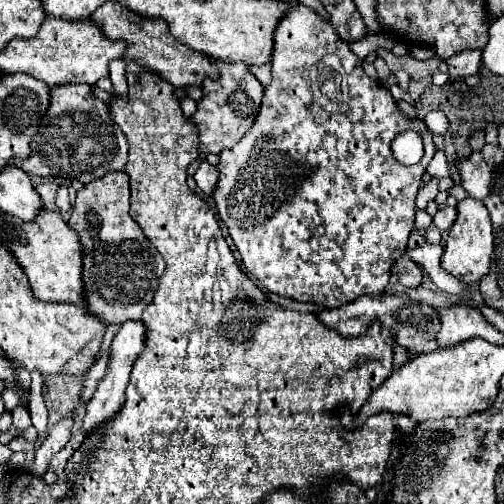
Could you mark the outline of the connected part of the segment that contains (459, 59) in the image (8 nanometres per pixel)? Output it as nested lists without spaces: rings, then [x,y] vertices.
[[[463,50],[447,60],[449,80],[465,80],[479,72],[481,50]]]

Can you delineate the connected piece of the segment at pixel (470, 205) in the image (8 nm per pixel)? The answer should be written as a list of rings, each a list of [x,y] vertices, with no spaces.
[[[475,198],[461,200],[457,204],[457,220],[445,238],[445,252],[441,258],[441,266],[461,282],[473,284],[479,282],[489,272],[491,254],[493,254],[493,228],[485,204]]]

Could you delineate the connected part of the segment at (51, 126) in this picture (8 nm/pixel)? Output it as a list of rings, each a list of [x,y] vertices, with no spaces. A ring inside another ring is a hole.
[[[55,86],[51,88],[51,106],[31,140],[31,158],[13,160],[17,168],[37,176],[79,178],[83,184],[103,176],[109,170],[123,170],[129,146],[121,128],[113,122],[109,106],[95,98],[93,86]]]

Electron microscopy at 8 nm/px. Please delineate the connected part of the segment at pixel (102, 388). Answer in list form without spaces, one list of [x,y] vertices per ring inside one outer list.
[[[141,320],[125,322],[121,326],[119,334],[113,338],[111,356],[109,356],[109,364],[107,364],[107,374],[99,382],[99,386],[97,386],[95,394],[91,396],[91,400],[87,402],[87,414],[85,414],[85,420],[83,420],[85,432],[91,432],[95,426],[99,426],[107,418],[115,416],[117,410],[121,410],[121,406],[125,402],[125,388],[127,388],[127,382],[129,382],[133,362],[137,360],[137,354],[141,354],[143,348],[145,348],[145,322],[141,322]]]

